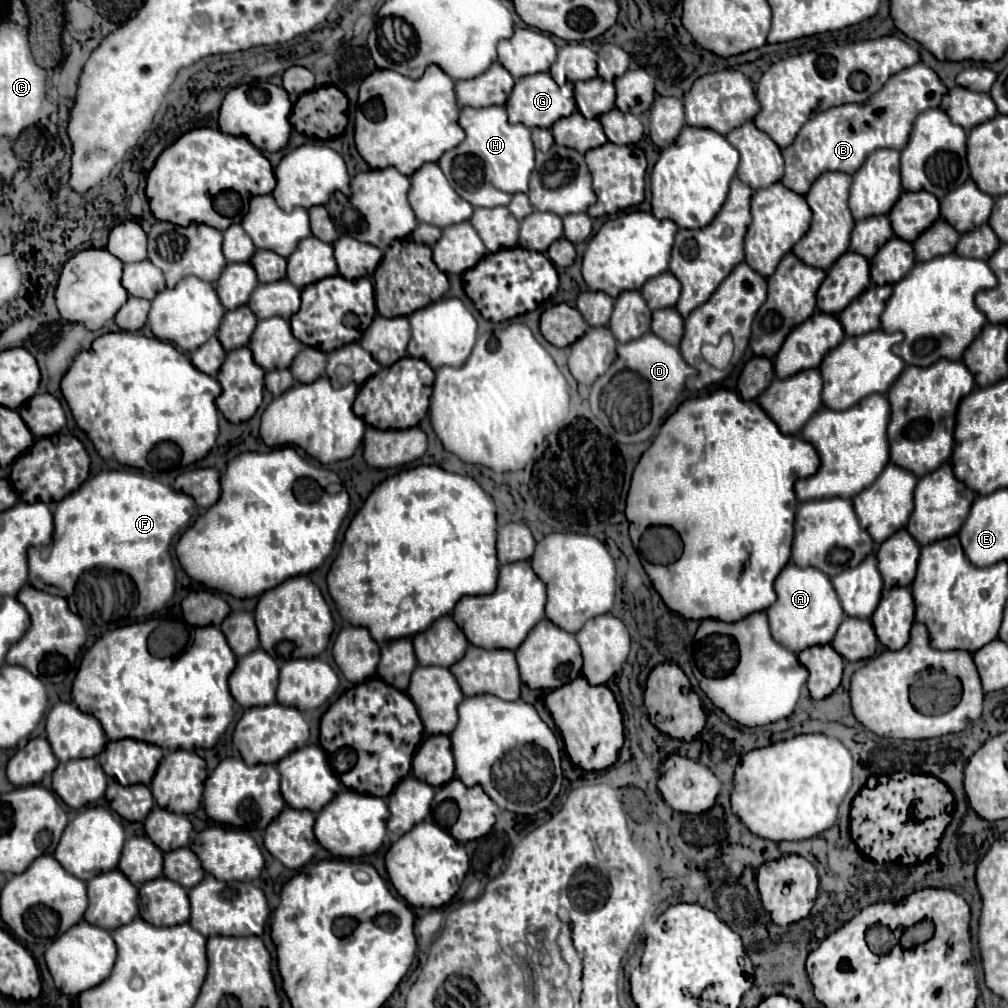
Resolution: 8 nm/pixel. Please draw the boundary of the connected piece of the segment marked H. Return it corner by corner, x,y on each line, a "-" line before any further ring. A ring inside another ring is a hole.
463,107
459,115
459,125
465,129
465,139
451,151
443,153
439,159
439,167
451,179
451,185
463,199
467,199
473,207
497,207
509,205
515,193
527,193
529,175
535,169
535,147
531,141
531,129
521,123
509,125
505,107
-
471,155
481,163
481,181
469,181
473,177
463,177
461,169
455,167
457,157

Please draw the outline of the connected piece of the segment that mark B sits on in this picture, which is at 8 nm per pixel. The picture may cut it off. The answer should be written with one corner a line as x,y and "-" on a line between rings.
919,61
913,67
899,71
899,75
893,75
865,105
845,103
817,113
801,127
795,141
783,149
785,175
781,183
799,195
805,195
813,181
825,171
843,171
853,175
871,151
881,147
901,151
909,141
917,115
925,109
939,107
945,93
947,87
941,83
937,73

